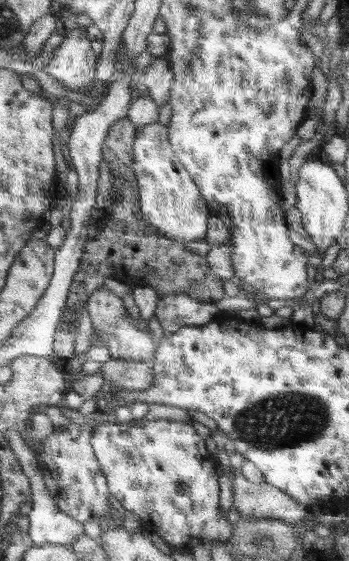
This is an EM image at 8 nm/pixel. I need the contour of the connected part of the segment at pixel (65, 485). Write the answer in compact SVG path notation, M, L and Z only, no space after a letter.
M72 424L64 432L54 432L46 440L44 454L38 456L42 468L46 470L44 472L46 484L52 492L52 496L56 498L58 506L82 524L90 518L100 522L108 514L108 510L112 508L108 504L108 496L112 494L110 486L108 486L108 476L102 472L102 466L92 450L92 442L90 442L92 430L94 430L94 426Z

